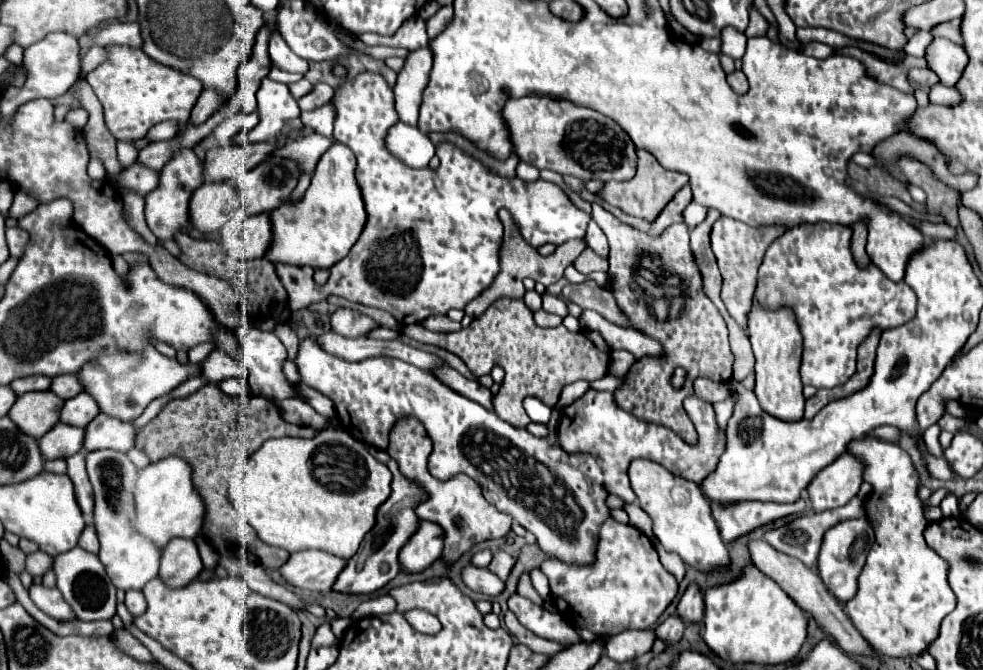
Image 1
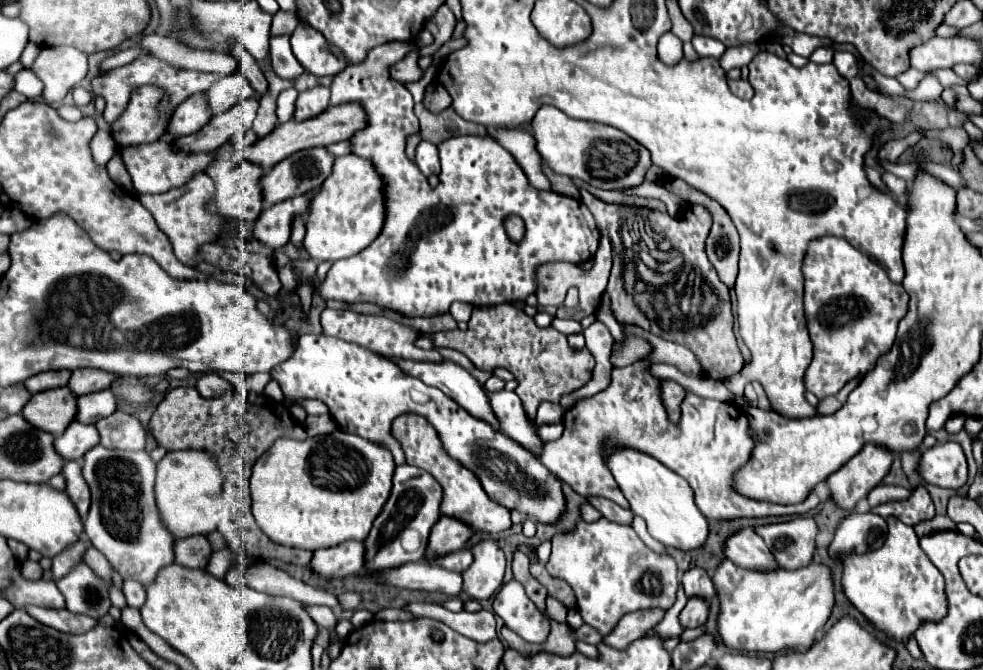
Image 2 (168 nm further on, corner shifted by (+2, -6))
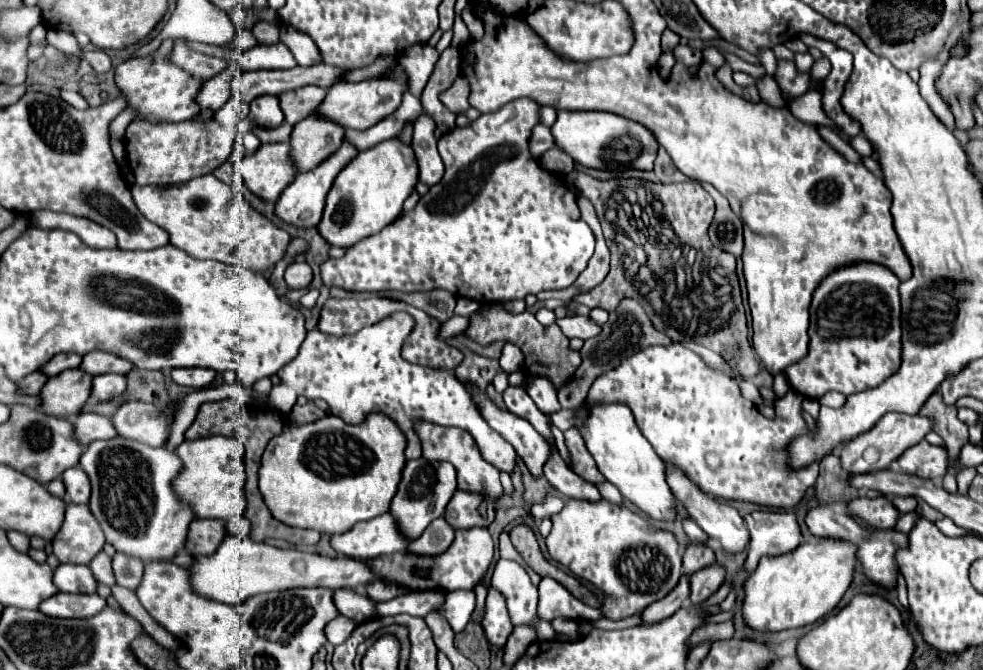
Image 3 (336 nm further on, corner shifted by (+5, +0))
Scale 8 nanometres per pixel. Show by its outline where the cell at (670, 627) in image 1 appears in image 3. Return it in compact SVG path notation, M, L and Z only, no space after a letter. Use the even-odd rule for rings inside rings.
M711 565L709 569L701 569L701 573L693 573L689 577L691 585L691 603L701 605L705 603L723 583L725 569L719 565Z

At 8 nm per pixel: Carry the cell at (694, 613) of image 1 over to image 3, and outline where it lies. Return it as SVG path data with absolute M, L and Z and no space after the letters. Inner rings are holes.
M689 545L683 555L683 575L697 573L715 563L715 553L709 545Z

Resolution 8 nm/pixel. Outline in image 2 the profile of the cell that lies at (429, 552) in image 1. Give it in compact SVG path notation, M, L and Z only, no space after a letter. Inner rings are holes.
M440 517L438 523L432 527L430 533L430 541L428 541L428 549L426 549L426 559L430 561L432 557L442 557L446 553L458 551L464 547L464 543L474 535L472 527L468 527L466 523L462 523L460 519L452 519L452 517Z

